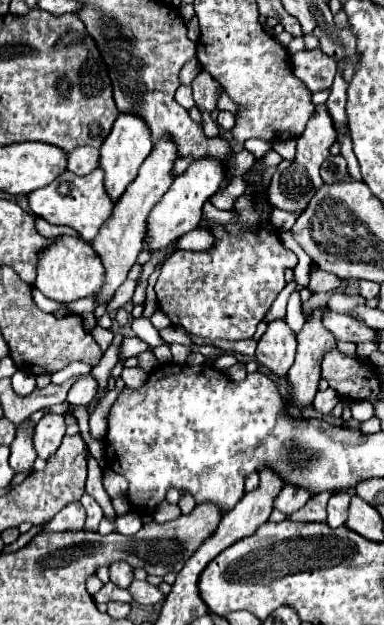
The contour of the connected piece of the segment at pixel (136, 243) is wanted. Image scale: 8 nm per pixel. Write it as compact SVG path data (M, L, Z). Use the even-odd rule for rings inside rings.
M162 135L160 141L156 143L156 147L152 149L152 153L148 155L148 159L142 163L140 175L126 187L124 195L118 199L114 213L108 219L110 223L106 227L102 227L98 237L92 241L92 247L98 251L104 267L106 267L106 283L96 293L98 305L108 303L112 299L116 289L124 283L130 267L136 263L136 257L144 247L148 215L150 215L152 207L162 199L162 195L170 189L170 185L174 181L174 165L178 159L180 159L180 153L178 153L176 143L172 143L172 139L168 135Z

